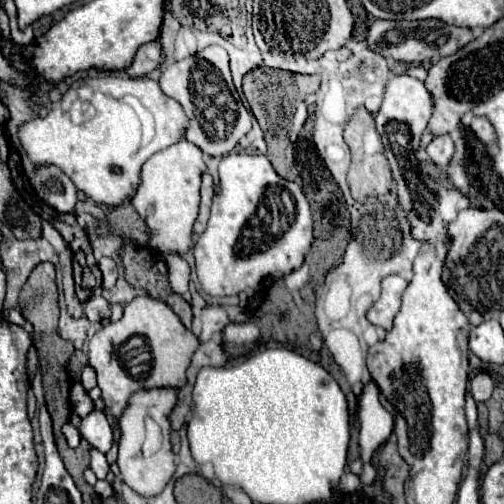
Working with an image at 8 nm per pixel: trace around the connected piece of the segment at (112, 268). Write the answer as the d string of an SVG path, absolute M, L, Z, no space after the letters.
M102 257L102 259L98 261L98 267L100 267L100 271L102 271L102 287L104 287L104 289L114 287L114 283L116 283L116 279L118 279L118 265L116 265L116 261L110 259L110 257Z

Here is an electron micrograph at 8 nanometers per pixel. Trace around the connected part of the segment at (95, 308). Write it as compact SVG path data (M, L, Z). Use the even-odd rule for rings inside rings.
M100 291L92 293L92 297L84 303L84 315L90 323L100 323L110 317L110 303L100 295Z

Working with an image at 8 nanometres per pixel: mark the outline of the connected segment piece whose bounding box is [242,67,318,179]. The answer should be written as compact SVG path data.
M260 67L260 69L254 69L250 71L246 77L244 77L244 95L252 107L252 113L256 115L262 131L264 131L264 139L268 143L268 153L266 157L270 159L270 163L274 165L274 169L286 177L286 179L292 179L292 173L288 171L286 167L286 159L284 159L284 151L286 151L286 145L288 145L288 127L290 125L290 119L294 117L294 111L296 111L296 103L300 101L300 89L304 89L300 85L300 79L306 79L306 89L314 91L318 85L318 77L312 77L312 75L296 75L296 73L290 73L290 71L278 71L278 69L268 69L268 67Z

